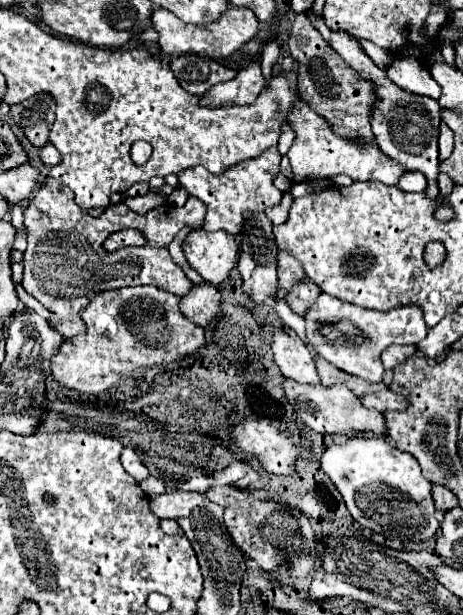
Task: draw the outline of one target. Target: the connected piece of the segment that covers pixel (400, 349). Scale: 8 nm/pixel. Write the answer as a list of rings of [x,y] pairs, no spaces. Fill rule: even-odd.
[[[388,346],[384,352],[382,352],[382,362],[384,362],[384,368],[386,370],[392,370],[396,364],[400,364],[406,356],[410,354],[426,357],[426,354],[420,350],[416,350],[414,346]]]

